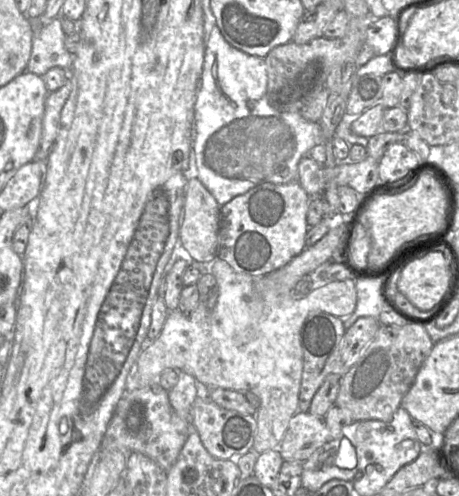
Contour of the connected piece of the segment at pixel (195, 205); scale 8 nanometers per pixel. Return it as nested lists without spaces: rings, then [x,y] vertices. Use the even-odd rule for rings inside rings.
[[[191,177],[188,180],[181,213],[179,237],[184,248],[197,262],[211,264],[217,257],[220,208],[221,206],[219,206],[213,195],[197,177]]]

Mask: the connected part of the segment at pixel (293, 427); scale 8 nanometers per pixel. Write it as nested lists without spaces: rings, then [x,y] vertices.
[[[298,411],[289,421],[279,452],[284,461],[304,463],[330,440],[323,418]]]

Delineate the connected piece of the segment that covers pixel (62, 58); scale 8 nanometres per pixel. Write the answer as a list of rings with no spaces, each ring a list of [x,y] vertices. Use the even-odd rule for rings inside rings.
[[[53,18],[34,29],[31,55],[26,68],[29,72],[42,77],[53,67],[71,69],[74,55],[65,47],[66,34],[60,18]]]

